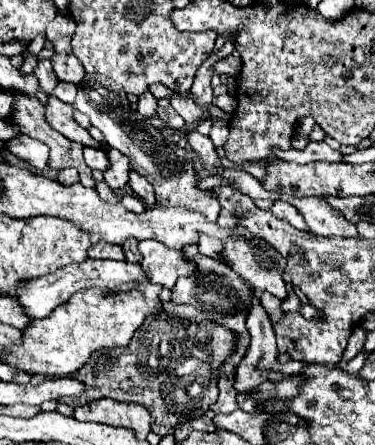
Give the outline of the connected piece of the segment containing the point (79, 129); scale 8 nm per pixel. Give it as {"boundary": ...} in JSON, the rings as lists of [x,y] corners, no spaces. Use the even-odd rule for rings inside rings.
{"boundary":[[[49,96],[49,102],[45,106],[47,112],[47,120],[49,124],[59,130],[63,136],[67,136],[69,140],[75,140],[83,146],[91,146],[91,148],[101,148],[101,142],[97,142],[83,126],[79,126],[73,118],[73,106],[61,102],[55,96]]]}

